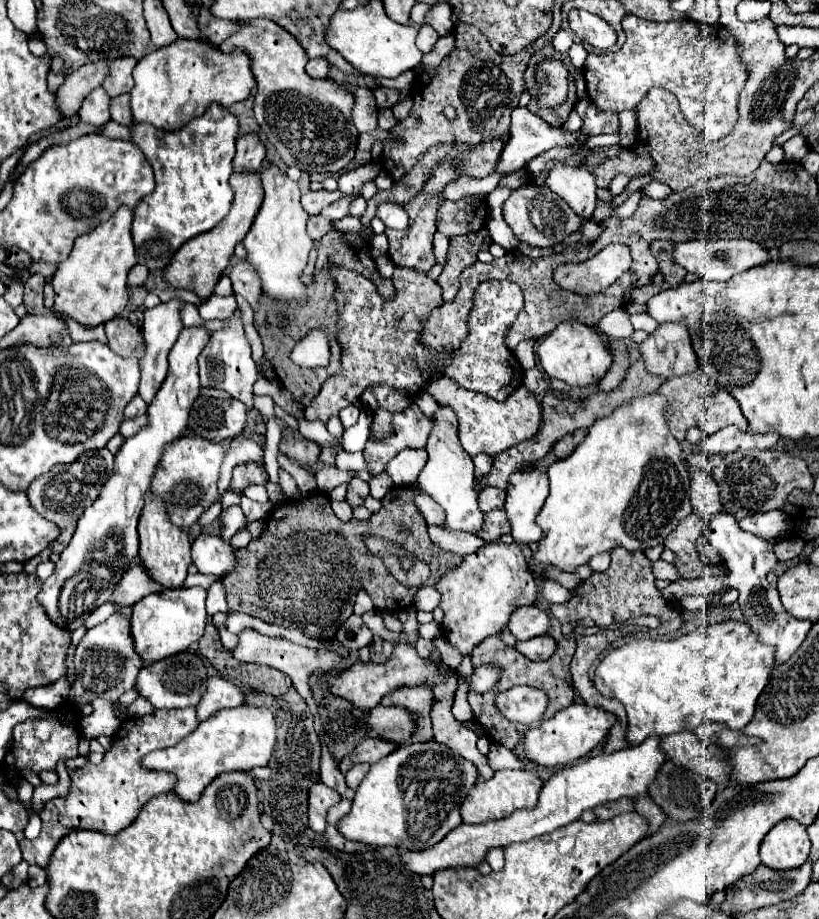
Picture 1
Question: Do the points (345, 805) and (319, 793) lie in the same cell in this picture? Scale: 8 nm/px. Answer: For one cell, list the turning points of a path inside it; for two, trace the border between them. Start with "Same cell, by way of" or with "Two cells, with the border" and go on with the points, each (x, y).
Two cells, with the border (329, 825), (329, 823), (327, 823), (327, 814), (330, 808), (337, 805), (341, 801), (341, 798)

